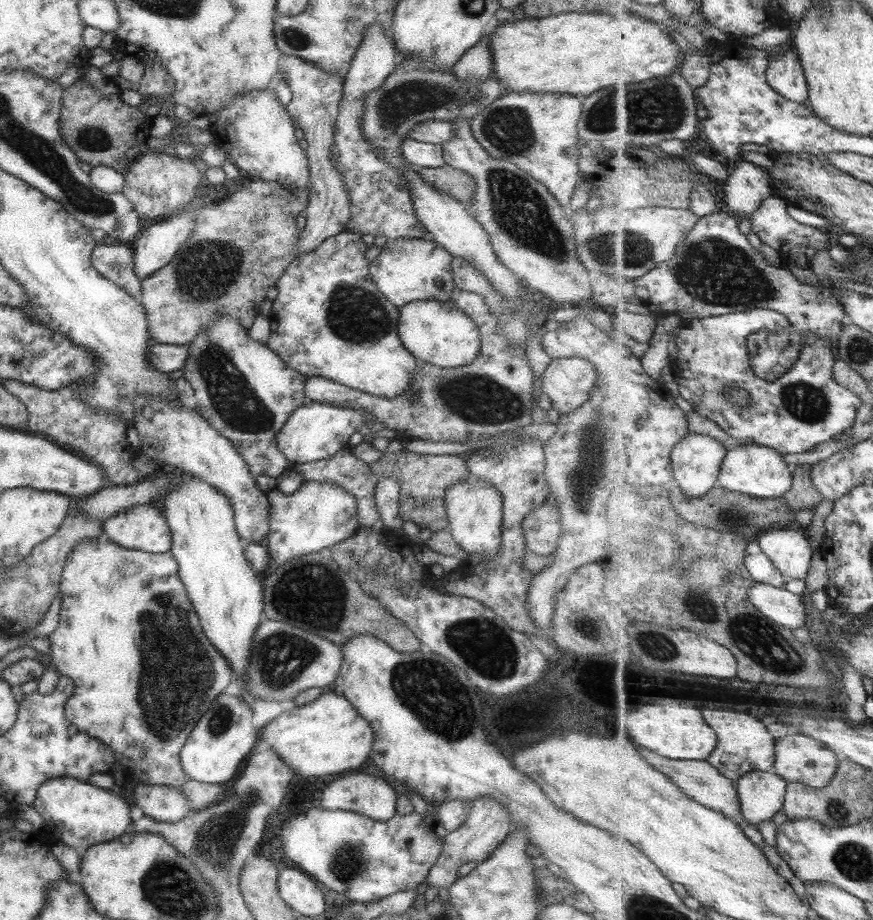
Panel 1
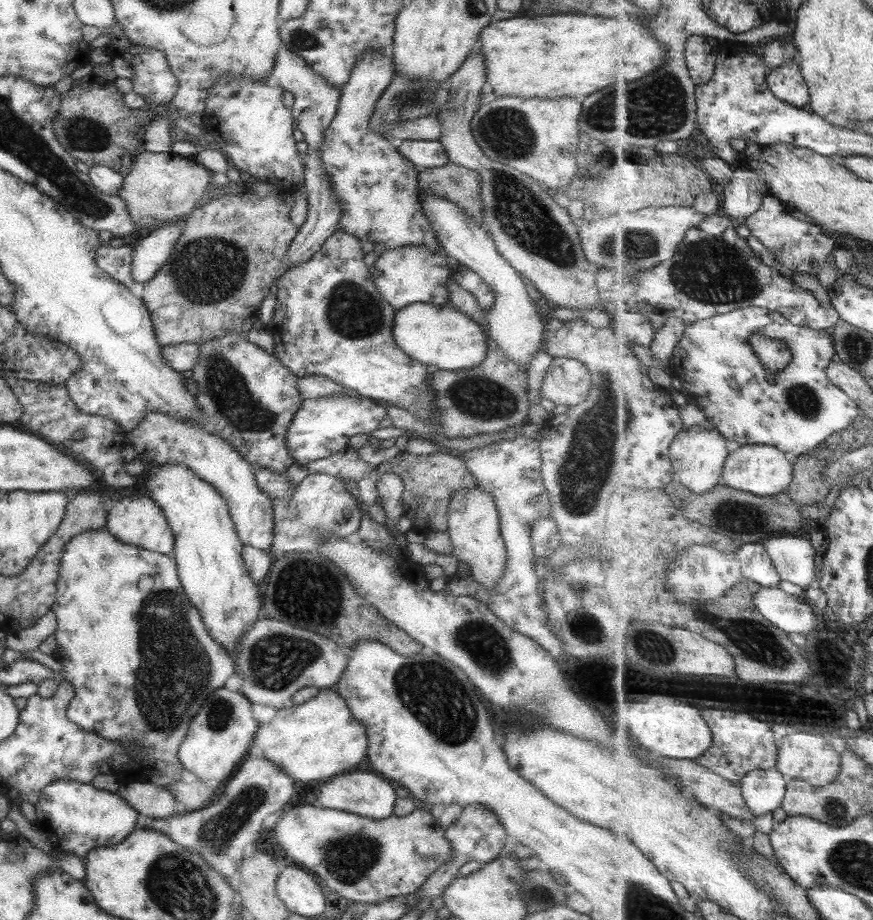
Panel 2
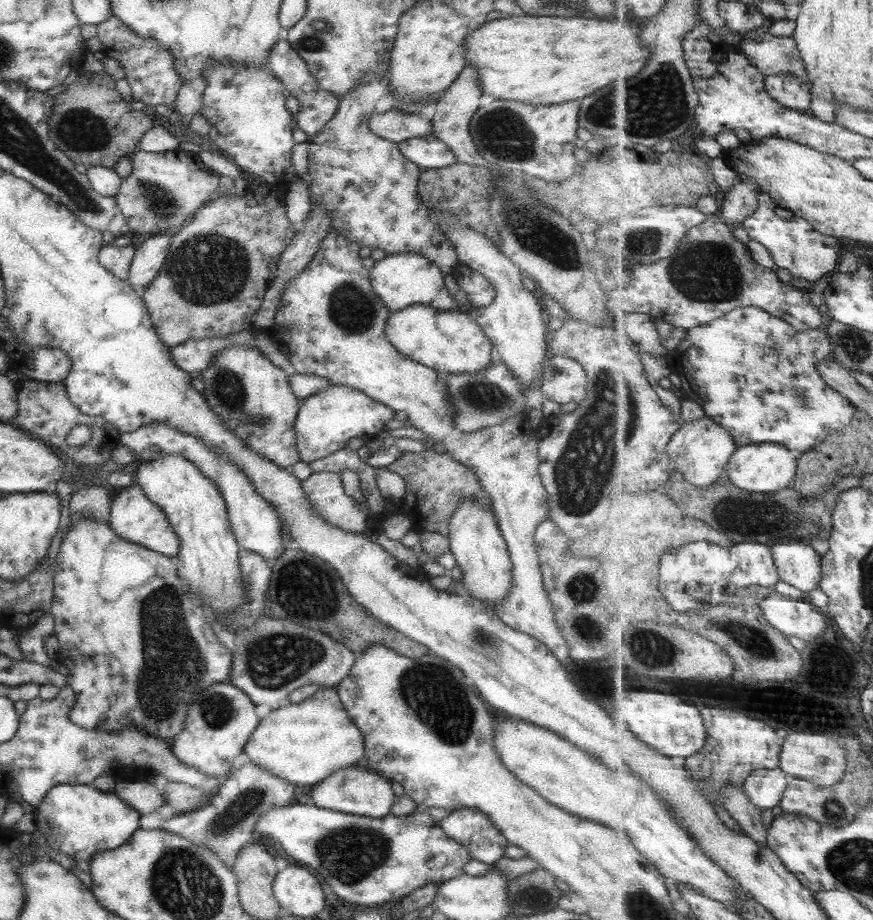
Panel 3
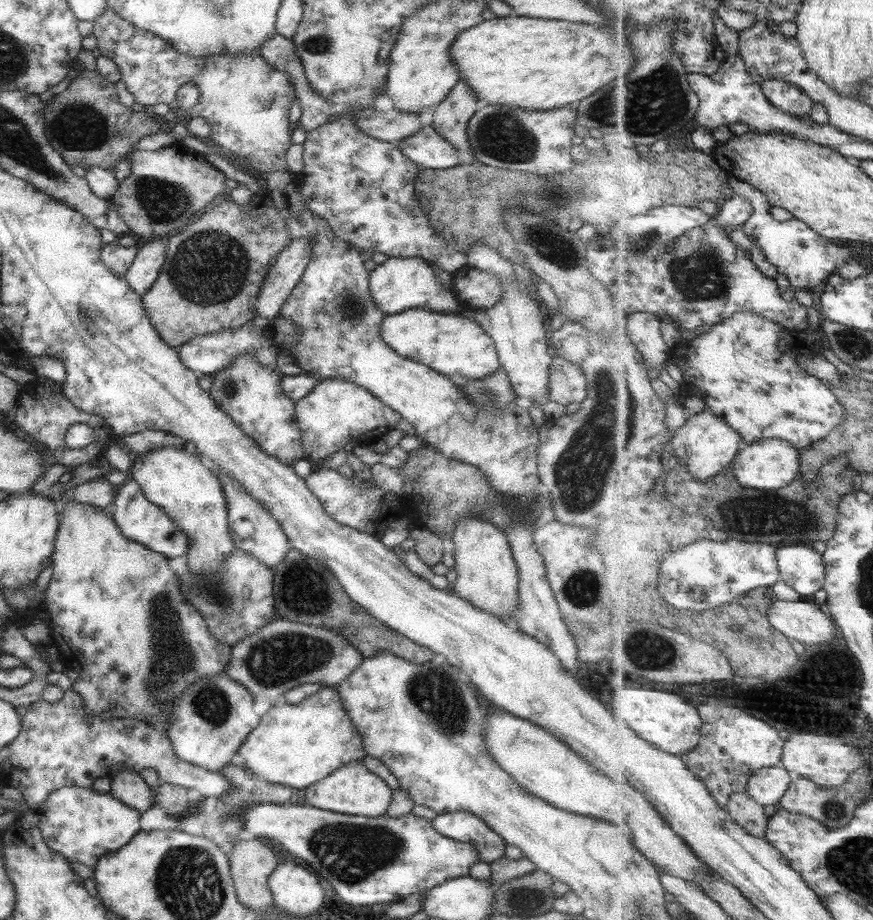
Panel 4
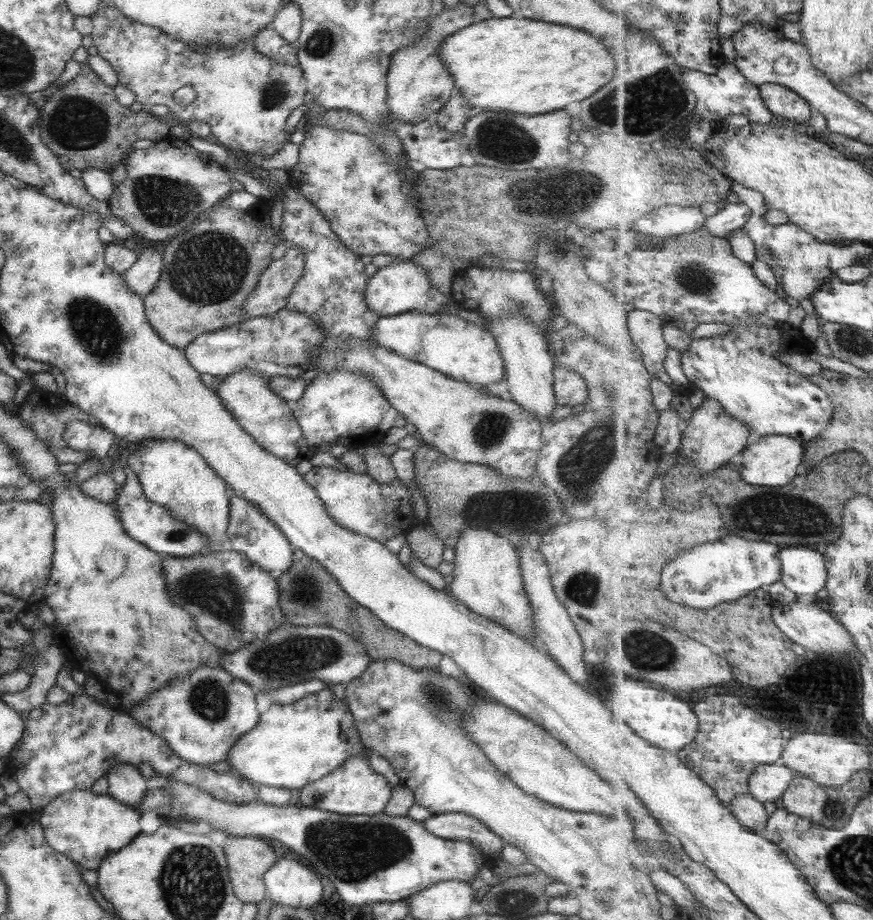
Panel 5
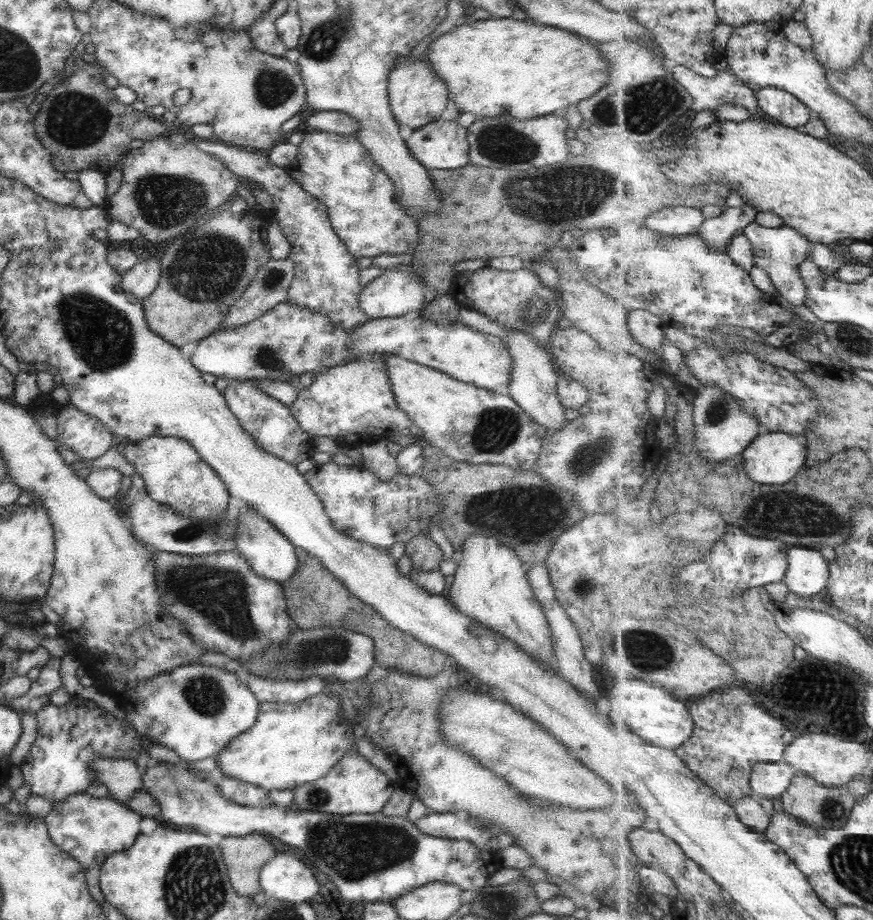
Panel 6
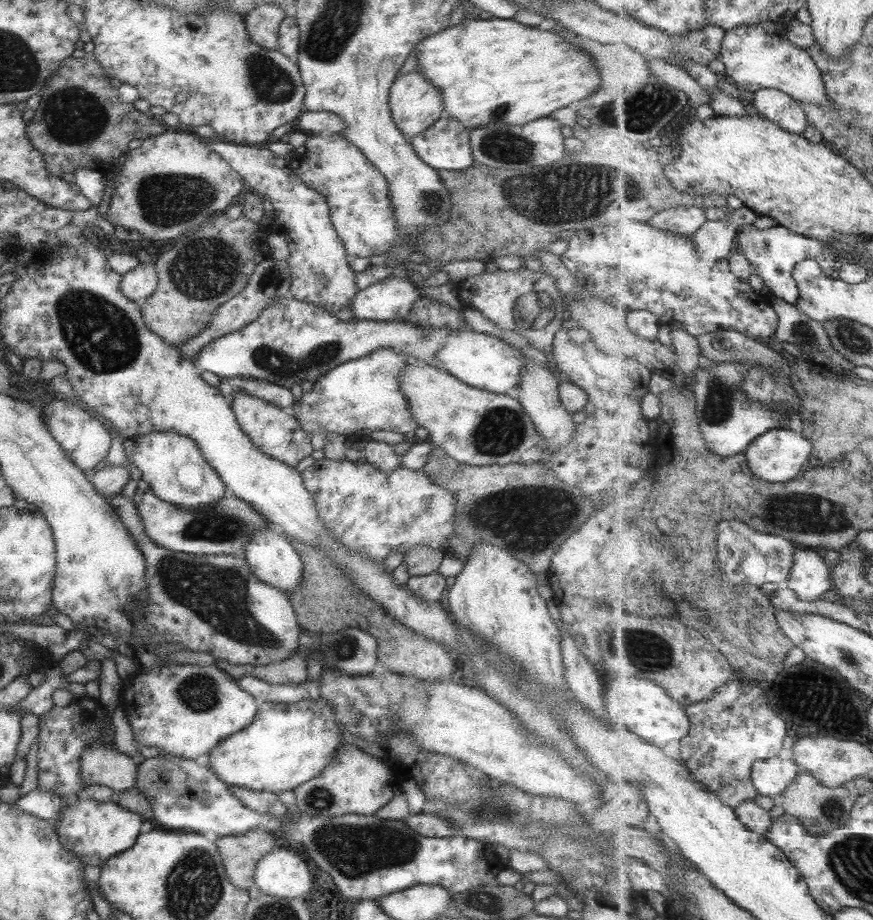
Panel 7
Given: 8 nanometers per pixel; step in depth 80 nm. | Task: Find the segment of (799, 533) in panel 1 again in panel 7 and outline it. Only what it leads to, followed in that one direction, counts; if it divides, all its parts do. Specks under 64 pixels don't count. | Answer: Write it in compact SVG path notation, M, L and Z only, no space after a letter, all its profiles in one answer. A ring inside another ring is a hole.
M799 548L786 586L791 588L801 600L819 601L833 589L831 574L832 567L823 556L811 552L808 548Z

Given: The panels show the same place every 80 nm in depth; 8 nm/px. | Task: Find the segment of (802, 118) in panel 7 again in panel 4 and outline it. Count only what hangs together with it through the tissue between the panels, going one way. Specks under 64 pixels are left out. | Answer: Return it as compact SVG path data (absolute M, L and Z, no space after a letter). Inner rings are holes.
M769 80L762 84L769 102L781 112L797 117L807 117L815 106L814 100L801 88L783 80Z

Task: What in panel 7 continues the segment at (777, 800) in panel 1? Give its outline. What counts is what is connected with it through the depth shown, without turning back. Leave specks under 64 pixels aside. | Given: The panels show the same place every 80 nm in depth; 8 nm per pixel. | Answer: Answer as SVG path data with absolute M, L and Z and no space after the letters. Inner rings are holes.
M782 755L754 763L752 781L760 795L773 798L784 793L802 772L793 758Z

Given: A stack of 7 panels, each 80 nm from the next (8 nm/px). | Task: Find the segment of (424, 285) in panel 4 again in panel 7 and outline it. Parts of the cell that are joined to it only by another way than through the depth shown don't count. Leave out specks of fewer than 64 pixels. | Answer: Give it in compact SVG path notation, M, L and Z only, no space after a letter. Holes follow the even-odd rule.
M390 275L366 288L358 289L350 302L357 320L385 322L402 320L420 294L409 279Z

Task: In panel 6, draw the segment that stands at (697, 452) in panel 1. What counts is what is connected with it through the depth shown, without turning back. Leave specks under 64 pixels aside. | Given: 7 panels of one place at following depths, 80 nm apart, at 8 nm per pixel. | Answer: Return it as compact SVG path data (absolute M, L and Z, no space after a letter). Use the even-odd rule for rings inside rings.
M703 385L699 387L699 392L694 400L694 421L696 430L696 447L698 451L709 460L723 462L733 459L733 456L742 452L764 431L761 421L753 416L753 413L746 411L746 408L735 398L727 393L723 394L719 387Z

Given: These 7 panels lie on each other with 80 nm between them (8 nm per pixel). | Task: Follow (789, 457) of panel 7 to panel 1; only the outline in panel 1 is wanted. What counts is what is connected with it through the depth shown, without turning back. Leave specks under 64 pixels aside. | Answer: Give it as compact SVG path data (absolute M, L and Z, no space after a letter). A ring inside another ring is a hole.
M747 443L728 451L720 470L719 486L733 492L761 497L762 499L776 499L783 497L792 490L793 469L785 460L782 452L774 447Z

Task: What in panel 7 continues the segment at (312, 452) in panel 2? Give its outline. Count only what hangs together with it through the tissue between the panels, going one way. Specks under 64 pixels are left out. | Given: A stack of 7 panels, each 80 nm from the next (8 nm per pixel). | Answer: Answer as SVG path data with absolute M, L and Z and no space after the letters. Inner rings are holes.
M391 347L348 360L319 377L312 383L311 393L303 393L299 405L291 405L287 410L311 436L334 432L352 438L357 430L391 430L403 435L417 430L419 425L412 419L406 398L398 390L398 376L406 364L416 363Z

